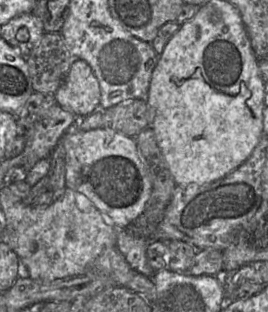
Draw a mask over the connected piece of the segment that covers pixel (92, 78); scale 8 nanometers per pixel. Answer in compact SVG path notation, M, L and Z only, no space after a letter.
M75 59L63 82L53 94L56 103L77 117L100 110L100 86L91 66Z

